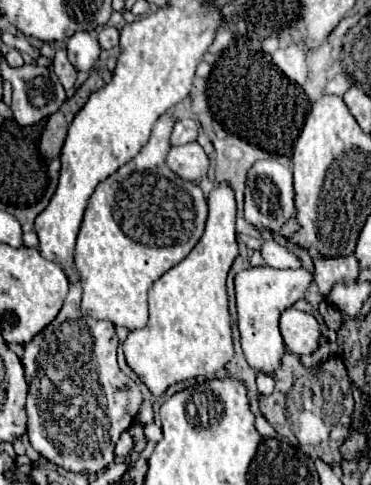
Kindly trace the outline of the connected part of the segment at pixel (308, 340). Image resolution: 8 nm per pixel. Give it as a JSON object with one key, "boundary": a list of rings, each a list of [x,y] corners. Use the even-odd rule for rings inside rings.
{"boundary":[[[288,307],[280,317],[280,331],[288,353],[310,355],[318,349],[320,341],[318,321],[304,311]]]}

